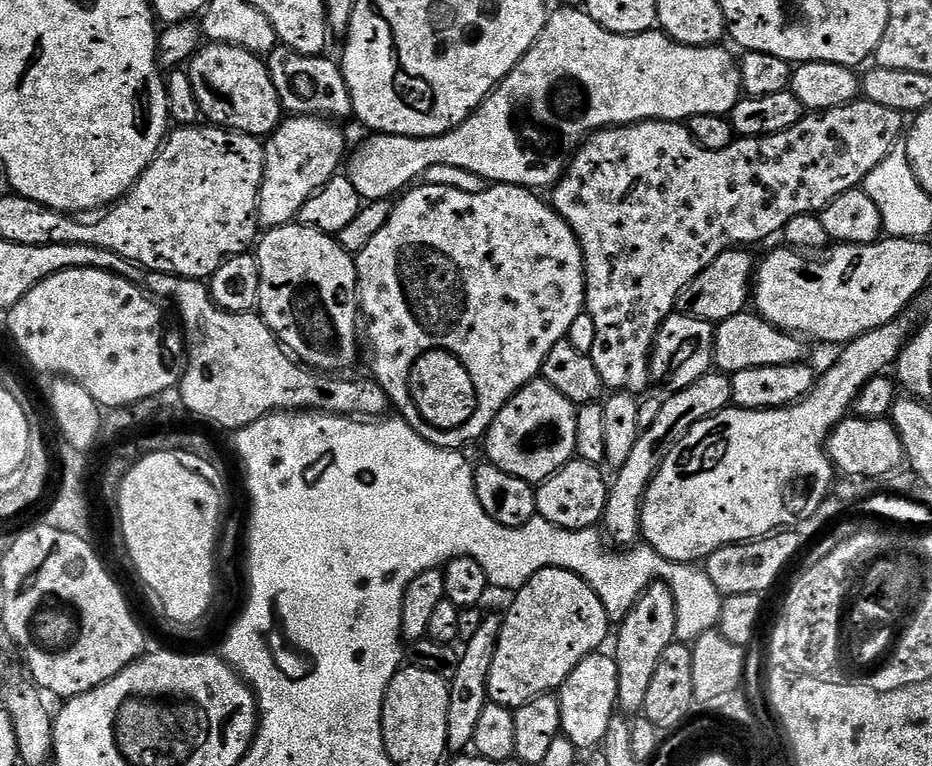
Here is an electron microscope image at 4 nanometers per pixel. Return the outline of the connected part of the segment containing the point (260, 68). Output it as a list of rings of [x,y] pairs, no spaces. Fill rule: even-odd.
[[[205,43],[188,61],[186,71],[203,119],[218,128],[267,138],[279,126],[282,109],[267,63],[252,52],[229,44]]]

